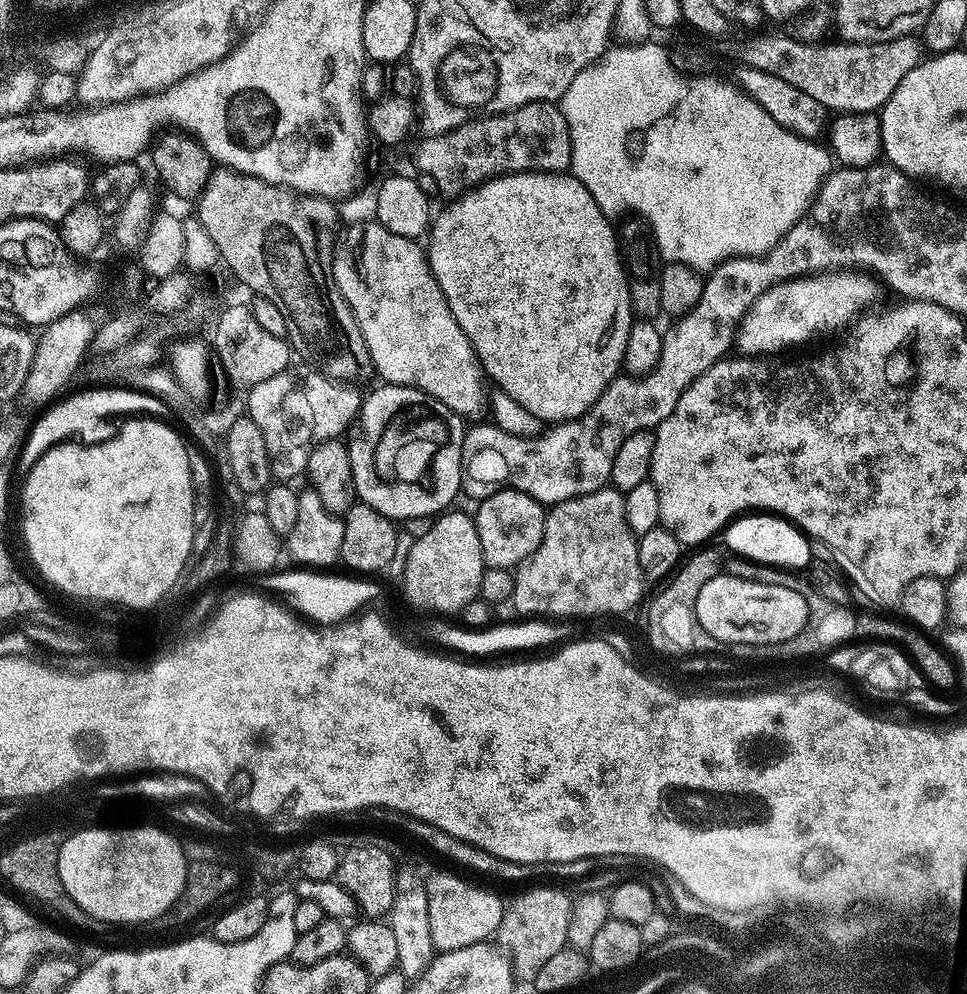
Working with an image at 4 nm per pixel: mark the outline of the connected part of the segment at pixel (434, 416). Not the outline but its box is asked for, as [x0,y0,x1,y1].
[347,383,466,522]

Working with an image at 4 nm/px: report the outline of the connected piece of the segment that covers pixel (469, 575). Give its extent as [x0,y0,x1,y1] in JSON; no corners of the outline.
[402,511,485,614]

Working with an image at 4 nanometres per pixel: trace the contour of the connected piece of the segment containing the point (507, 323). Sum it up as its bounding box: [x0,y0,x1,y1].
[426,172,634,422]

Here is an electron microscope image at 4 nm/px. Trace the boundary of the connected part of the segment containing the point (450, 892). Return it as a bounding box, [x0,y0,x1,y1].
[425,872,506,953]

